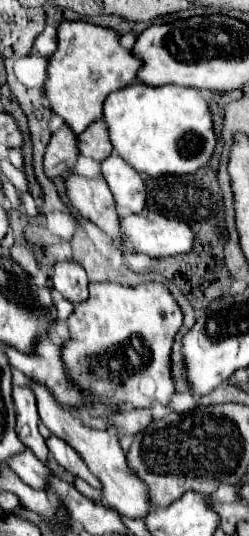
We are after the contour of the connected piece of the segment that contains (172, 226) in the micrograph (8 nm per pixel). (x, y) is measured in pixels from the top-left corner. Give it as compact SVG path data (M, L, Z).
M142 212L142 214L124 214L122 232L126 234L126 248L132 252L142 252L154 258L166 258L176 254L188 254L194 248L196 234L194 230L178 218L168 218L160 212Z

